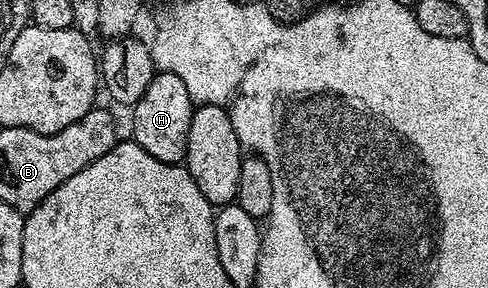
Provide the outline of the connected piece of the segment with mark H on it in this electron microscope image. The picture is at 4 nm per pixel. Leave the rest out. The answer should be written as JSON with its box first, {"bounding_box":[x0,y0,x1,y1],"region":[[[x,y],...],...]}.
{"bounding_box":[130,73,195,163],"region":[[[156,73],[154,80],[145,88],[145,96],[137,100],[137,104],[130,111],[130,137],[149,156],[162,162],[182,163],[187,157],[187,141],[189,140],[189,124],[195,111],[195,106],[189,96],[189,88],[178,76]]]}

